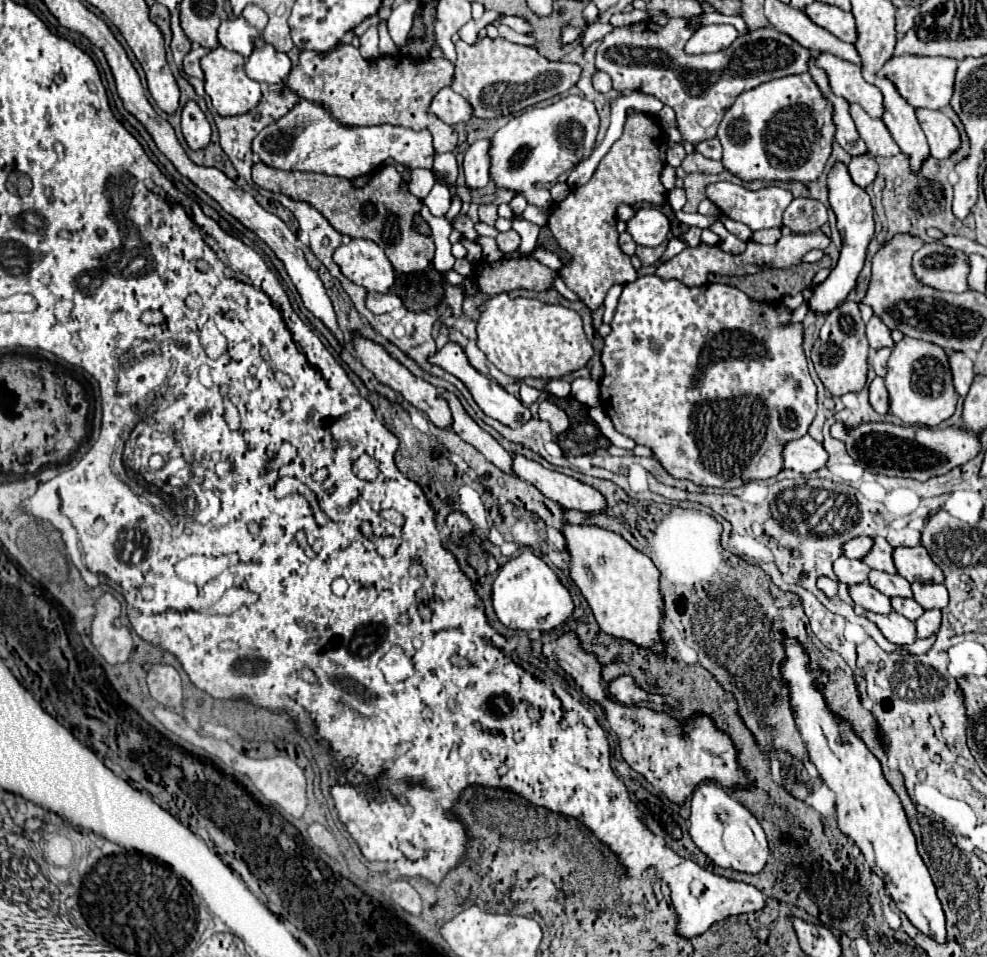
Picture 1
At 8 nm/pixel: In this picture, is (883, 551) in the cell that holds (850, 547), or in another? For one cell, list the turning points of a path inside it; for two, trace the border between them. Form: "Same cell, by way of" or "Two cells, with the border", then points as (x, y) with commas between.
Two cells, with the border (863, 561), (865, 559), (865, 556), (867, 556), (867, 554), (869, 554), (869, 552), (871, 552), (871, 550), (873, 549), (874, 538)

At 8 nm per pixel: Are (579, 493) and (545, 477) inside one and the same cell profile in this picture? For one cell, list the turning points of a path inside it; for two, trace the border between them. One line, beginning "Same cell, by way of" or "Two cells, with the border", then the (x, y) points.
Same cell, by way of (561, 494)

